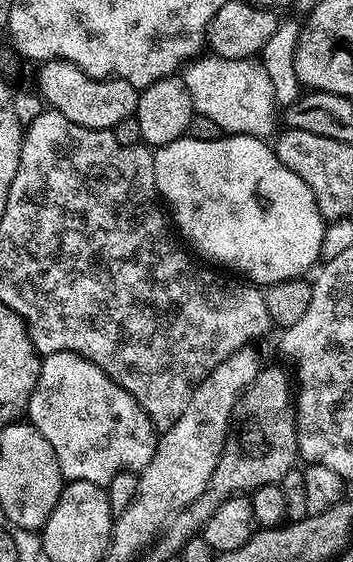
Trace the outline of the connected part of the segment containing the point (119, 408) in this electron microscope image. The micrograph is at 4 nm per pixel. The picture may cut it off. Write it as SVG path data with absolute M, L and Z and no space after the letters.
M68 350L46 355L39 363L39 379L27 405L26 417L32 426L53 444L57 464L64 479L76 482L89 480L89 484L107 488L123 471L138 472L153 460L157 431L149 416L137 404L135 397L116 384L97 364Z

